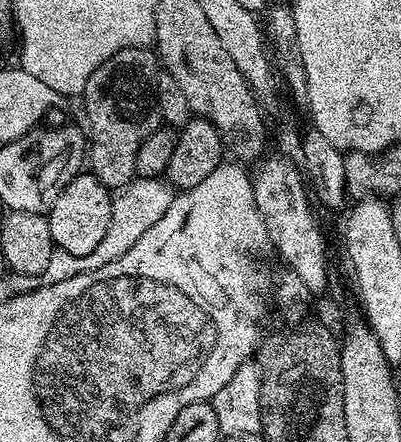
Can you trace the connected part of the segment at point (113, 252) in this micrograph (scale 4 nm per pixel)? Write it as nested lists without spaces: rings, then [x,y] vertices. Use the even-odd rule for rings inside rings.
[[[135,178],[121,189],[112,199],[112,222],[108,222],[108,234],[104,234],[104,242],[92,250],[92,254],[80,257],[76,254],[68,254],[68,250],[55,247],[52,259],[49,260],[48,266],[44,273],[45,279],[51,284],[64,282],[64,278],[72,278],[78,272],[91,272],[132,250],[136,246],[136,241],[140,239],[140,234],[144,230],[152,230],[160,218],[164,218],[164,210],[174,201],[176,192],[171,188],[165,179],[159,178]]]

